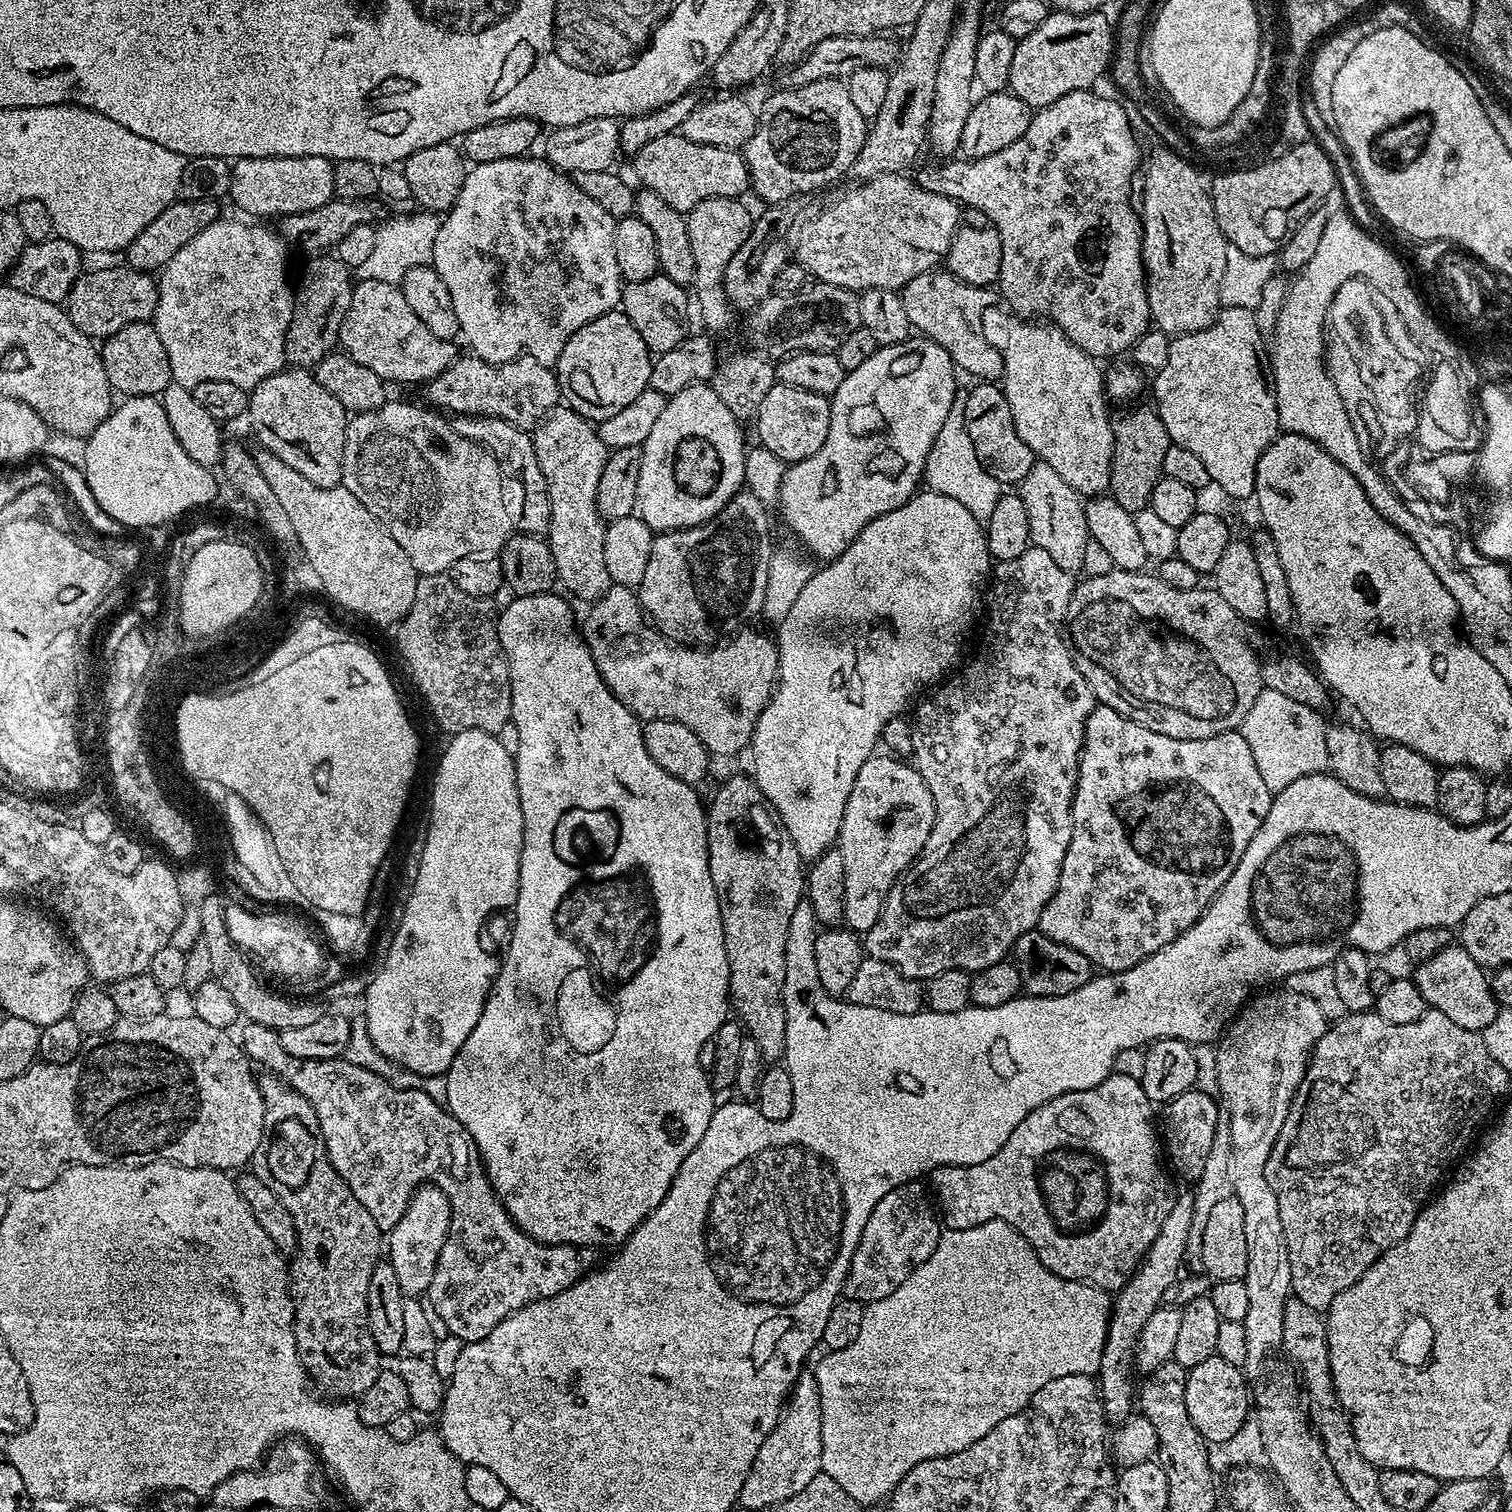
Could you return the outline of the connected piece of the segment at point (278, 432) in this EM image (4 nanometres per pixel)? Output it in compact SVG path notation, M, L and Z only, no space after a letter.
M291 366L251 389L246 413L259 447L282 458L286 466L298 470L298 474L314 482L314 486L323 488L335 488L342 481L342 450L349 419L342 402L338 402L311 371Z

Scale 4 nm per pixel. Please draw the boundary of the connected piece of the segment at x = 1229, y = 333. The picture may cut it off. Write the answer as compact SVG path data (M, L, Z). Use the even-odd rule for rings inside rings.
M1234 306L1233 308L1221 307L1220 312L1216 315L1216 321L1210 326L1206 326L1206 330L1198 330L1197 332L1188 332L1184 336L1175 337L1172 340L1170 350L1166 354L1166 362L1162 366L1162 370L1158 370L1154 374L1156 380L1150 384L1150 392L1152 388L1152 396L1156 399L1154 411L1160 416L1162 423L1168 431L1168 438L1171 443L1183 446L1186 450L1191 450L1199 460L1205 464L1206 471L1210 473L1212 482L1218 483L1226 490L1226 494L1232 496L1233 501L1240 502L1253 495L1256 491L1256 471L1258 470L1258 458L1262 458L1262 454L1268 447L1276 441L1276 437L1281 435L1280 419L1278 418L1278 406L1276 405L1276 394L1274 391L1273 381L1270 379L1270 352L1264 348L1264 336L1262 325L1256 321L1256 313L1251 308L1243 308L1242 306Z

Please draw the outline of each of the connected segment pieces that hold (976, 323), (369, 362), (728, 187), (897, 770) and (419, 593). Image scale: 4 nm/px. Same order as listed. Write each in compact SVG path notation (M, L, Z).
M933 270L915 276L902 289L900 297L913 329L923 339L942 346L961 373L969 372L980 382L996 382L1003 377L1003 351L997 345L995 348L988 344L988 336L984 333L984 311L998 300L991 287L967 284L947 270Z
M361 280L353 287L350 298L350 310L340 327L339 347L354 362L361 366L366 366L369 370L374 370L385 382L397 380L400 384L420 384L427 385L442 370L446 370L458 355L457 346L451 340L434 338L430 330L426 330L424 323L418 319L418 314L410 310L410 305L406 302L403 291L397 285L390 282L378 282L377 280Z
M679 134L654 138L654 142L646 142L646 146L638 150L634 164L636 164L636 176L644 183L641 185L647 191L658 194L658 198L666 201L666 206L685 214L691 212L694 206L698 206L698 202L719 196L740 198L745 195L743 192L747 193L750 188L748 168L744 165L743 155L739 151L718 146L702 146L698 142L690 142Z
M900 758L888 759L892 760L867 760L862 770L858 770L858 778L854 778L854 788L850 790L850 798L846 798L846 810L840 823L838 847L842 854L842 866L846 866L843 923L857 934L866 934L874 922L878 922L888 891L926 846L926 838L930 838L936 817L934 798L915 767Z
M447 572L421 575L416 581L414 602L395 632L396 648L442 731L455 734L462 730L482 730L498 734L502 726L510 723L512 683L508 659L504 656L500 641L498 609L491 599L483 600L470 594L462 594L462 590L454 586Z

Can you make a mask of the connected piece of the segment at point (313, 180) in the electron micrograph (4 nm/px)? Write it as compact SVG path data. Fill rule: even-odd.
M242 156L231 169L228 196L252 218L313 212L335 197L333 161L321 156Z

